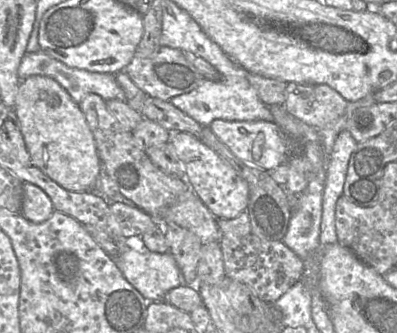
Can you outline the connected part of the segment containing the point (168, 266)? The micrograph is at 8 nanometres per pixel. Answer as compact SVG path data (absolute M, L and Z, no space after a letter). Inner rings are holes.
M125 239L124 250L115 258L115 264L127 281L149 302L163 301L171 289L184 285L182 273L169 252L155 253L145 249L129 248L126 243Z

